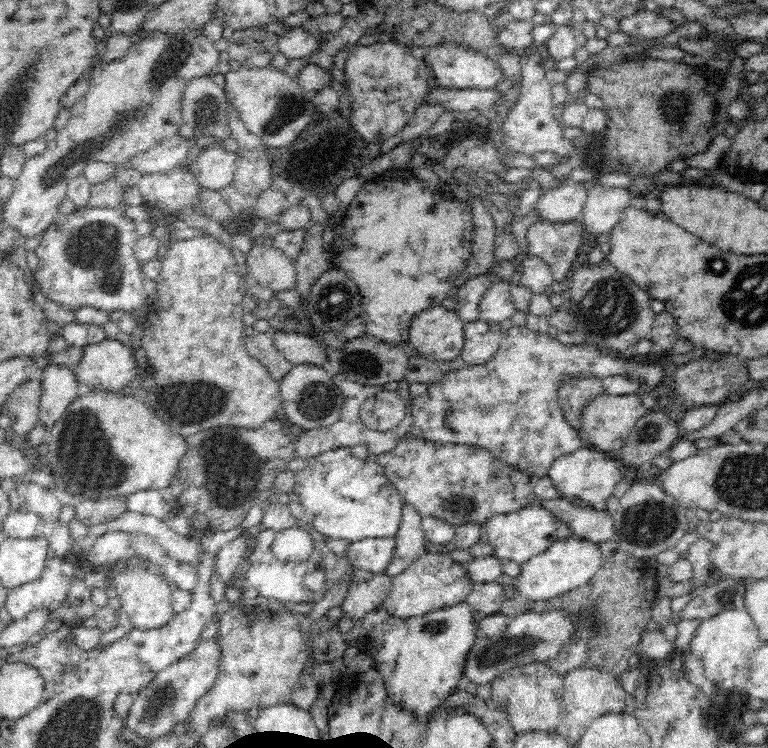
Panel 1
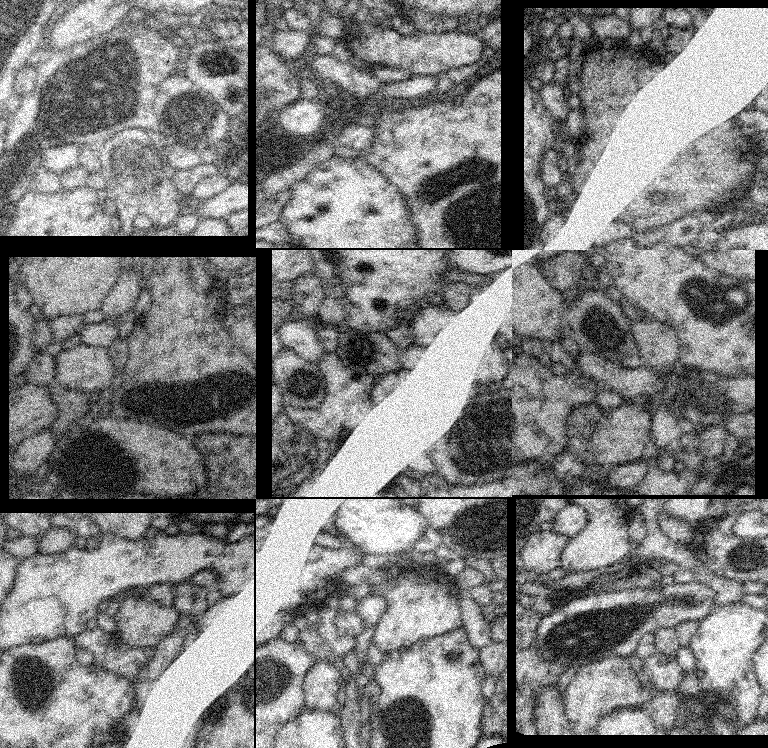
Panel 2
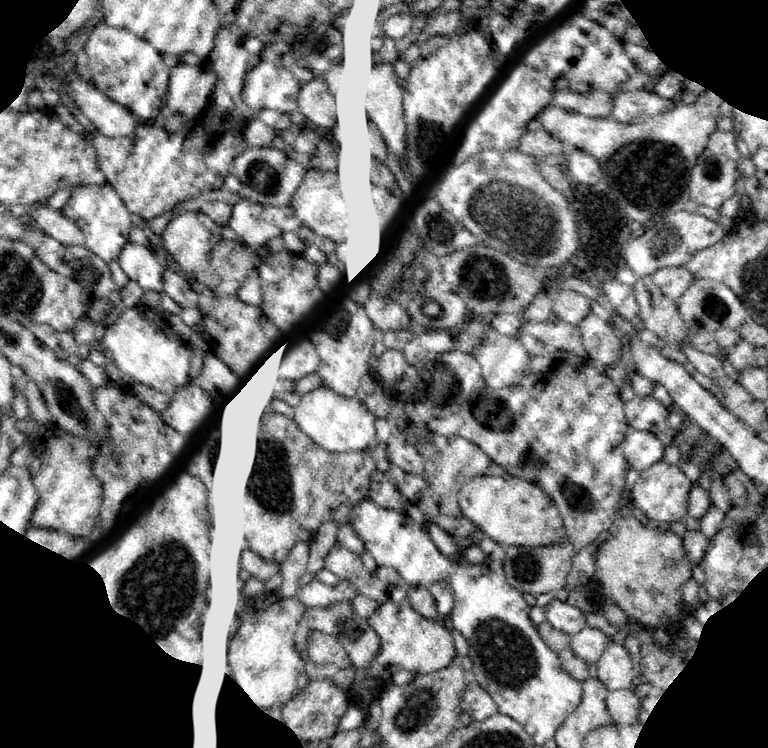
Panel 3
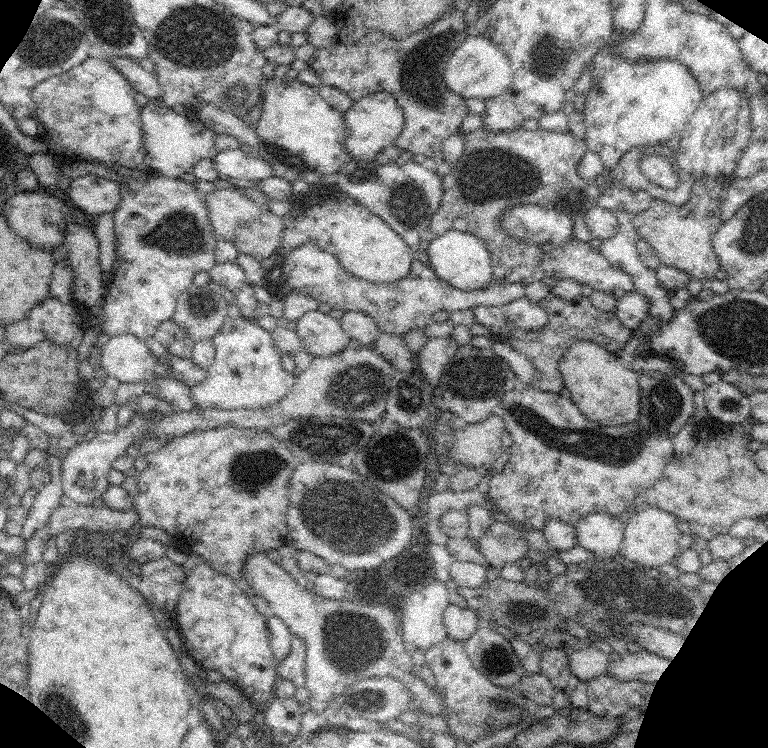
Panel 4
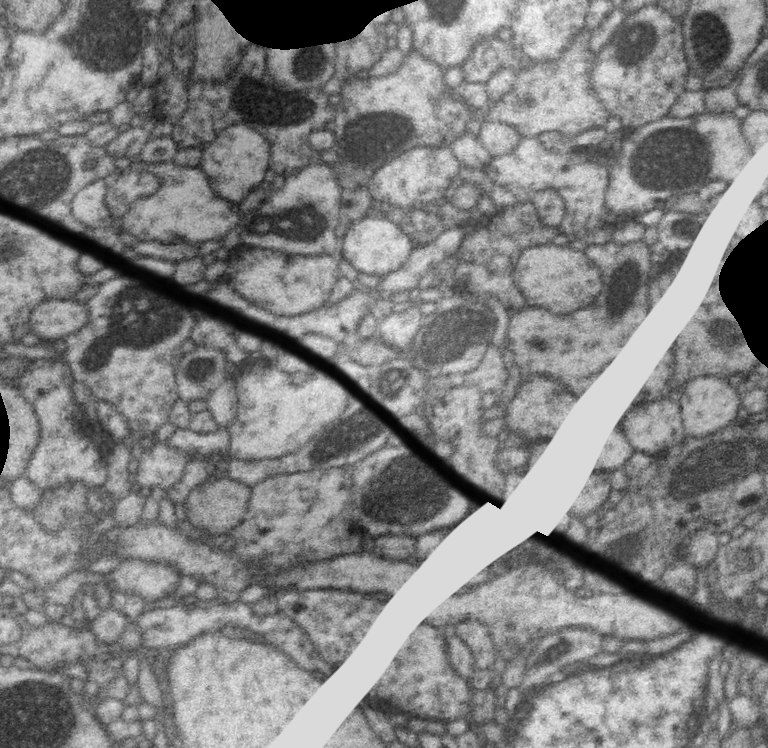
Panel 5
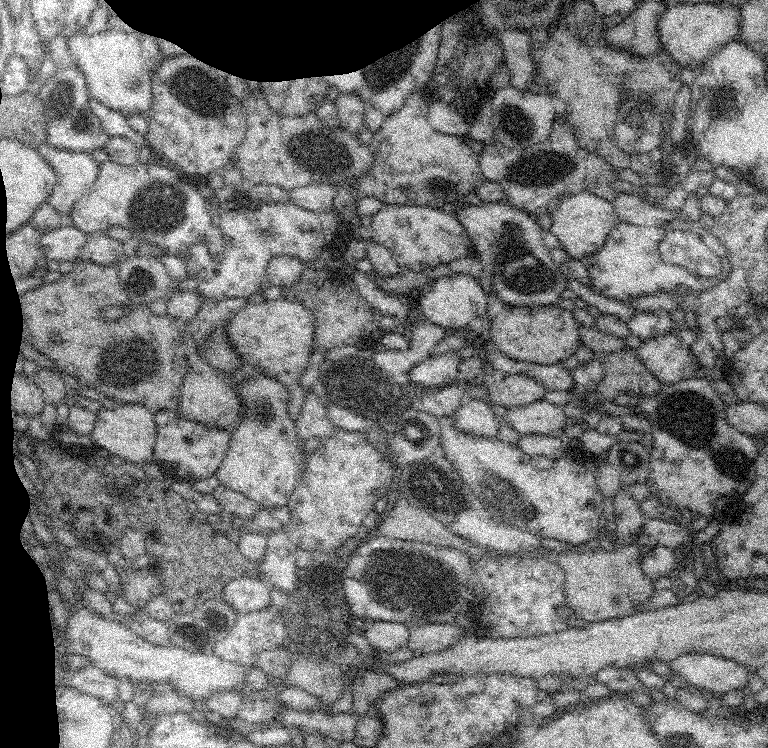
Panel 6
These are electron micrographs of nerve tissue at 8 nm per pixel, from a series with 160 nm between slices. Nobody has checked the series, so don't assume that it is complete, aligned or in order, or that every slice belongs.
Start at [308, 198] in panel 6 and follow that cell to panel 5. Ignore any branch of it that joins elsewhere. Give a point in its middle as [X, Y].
[498, 137]

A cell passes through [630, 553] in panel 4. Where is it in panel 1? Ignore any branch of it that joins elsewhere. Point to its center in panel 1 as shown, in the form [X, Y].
[110, 366]

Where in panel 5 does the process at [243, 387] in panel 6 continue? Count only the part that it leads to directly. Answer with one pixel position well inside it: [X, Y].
[541, 406]

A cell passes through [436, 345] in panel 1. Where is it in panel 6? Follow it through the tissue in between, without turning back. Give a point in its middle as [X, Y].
[544, 417]

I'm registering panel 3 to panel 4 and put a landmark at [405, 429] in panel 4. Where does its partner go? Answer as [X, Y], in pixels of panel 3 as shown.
[457, 300]

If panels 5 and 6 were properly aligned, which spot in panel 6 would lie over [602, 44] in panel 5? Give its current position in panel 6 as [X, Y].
[236, 99]

